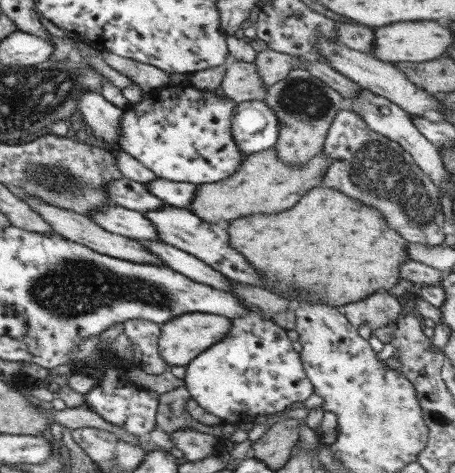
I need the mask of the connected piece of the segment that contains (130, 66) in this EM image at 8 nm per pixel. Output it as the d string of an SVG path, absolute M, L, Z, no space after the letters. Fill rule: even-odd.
M105 50L100 51L100 55L111 69L115 69L115 71L119 71L121 75L129 77L129 79L139 84L145 91L153 90L154 87L163 87L166 83L169 83L169 79L171 79L169 73L154 65L121 57L116 53Z

